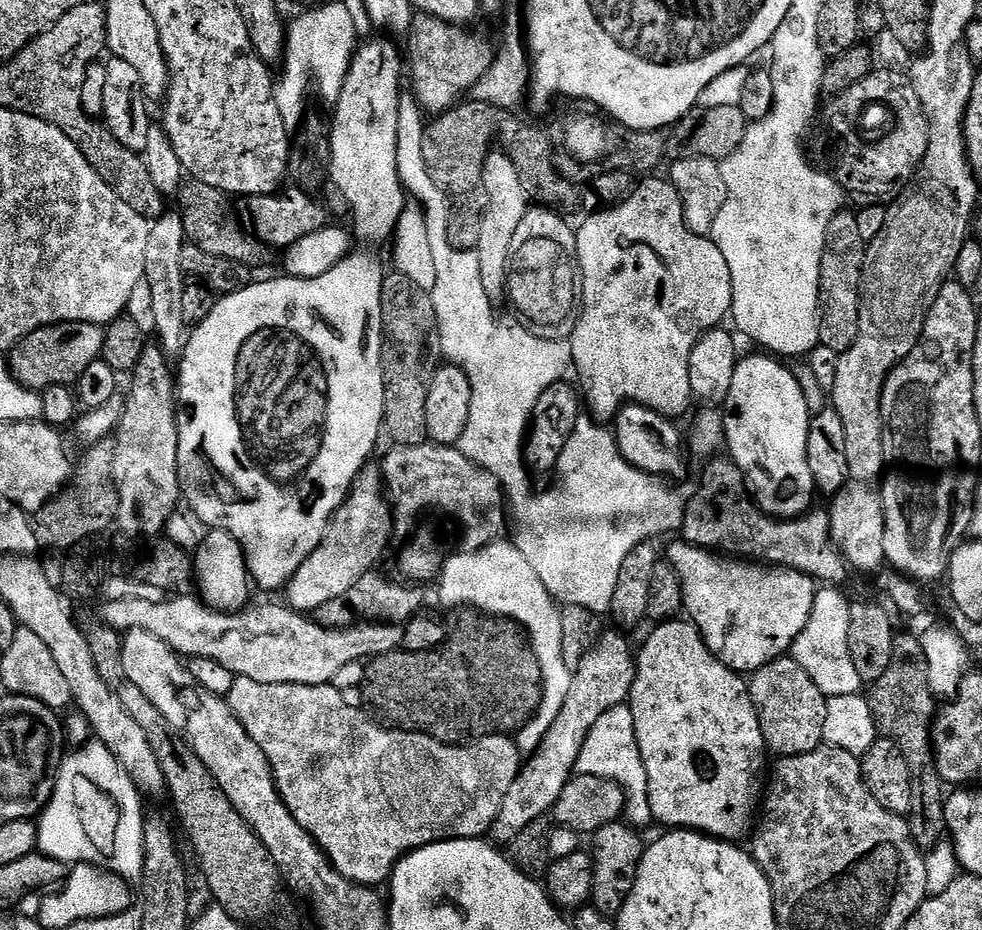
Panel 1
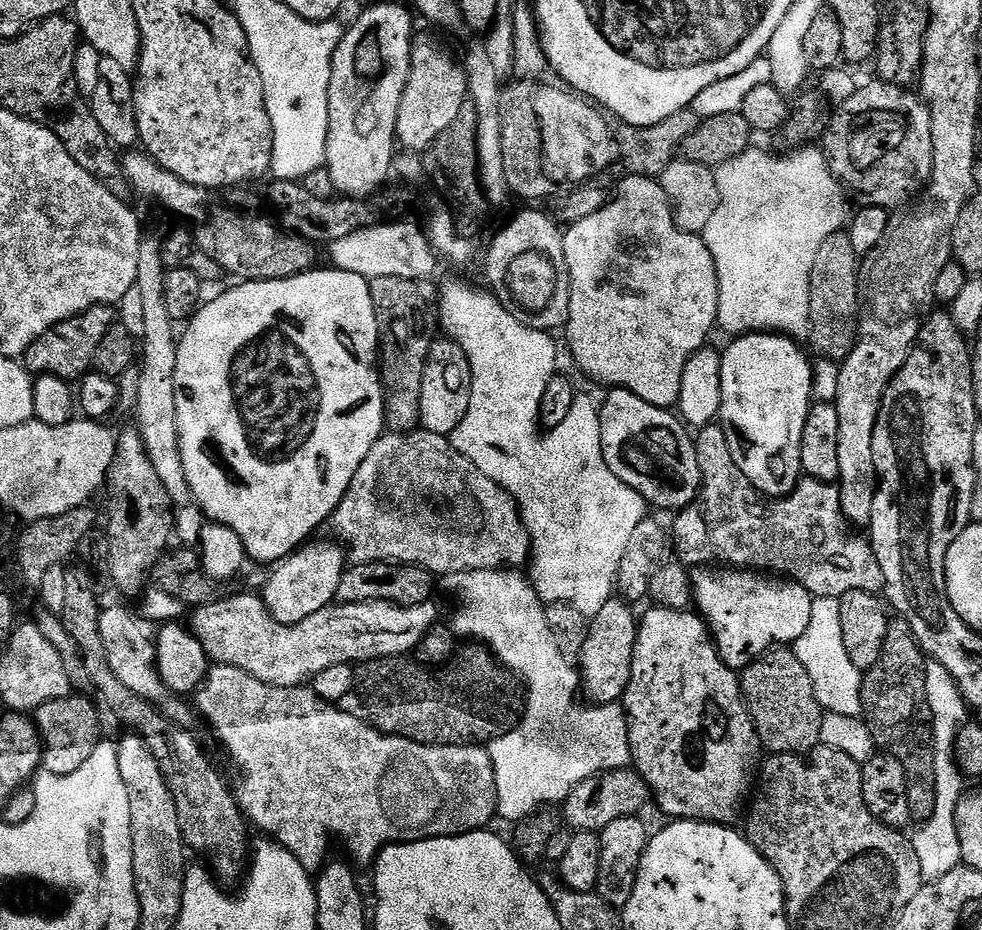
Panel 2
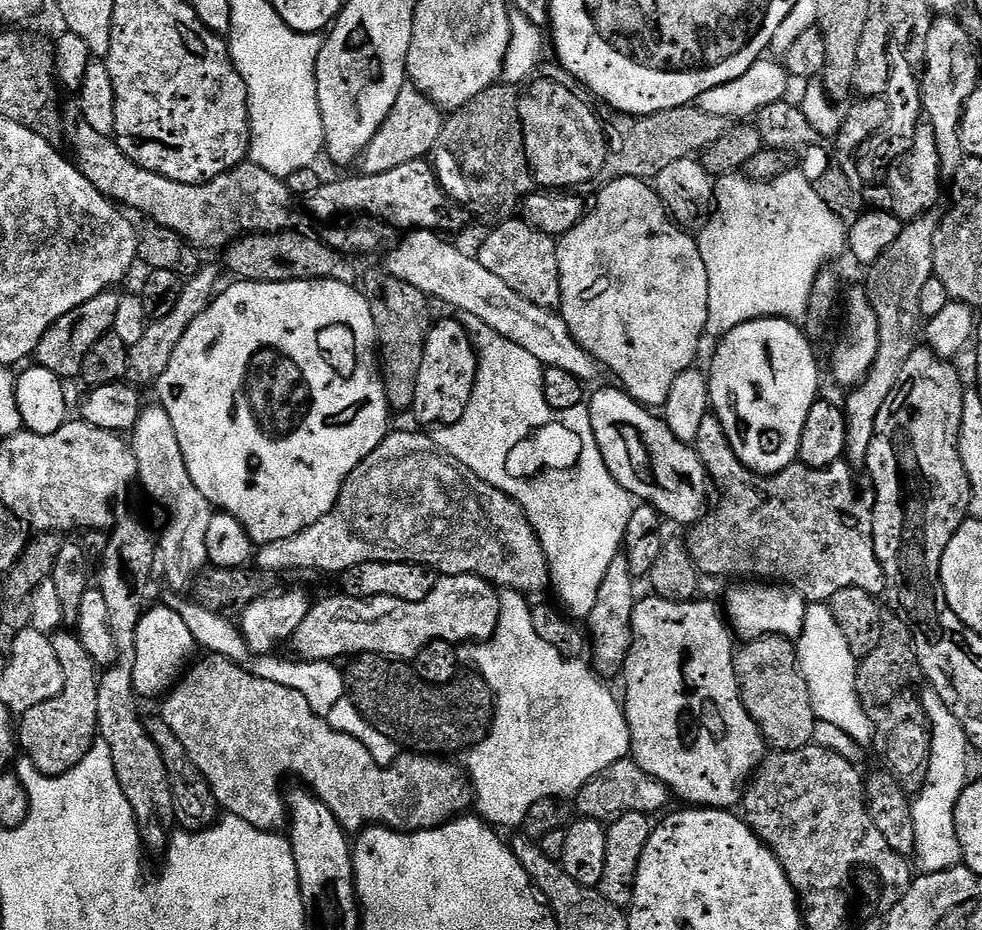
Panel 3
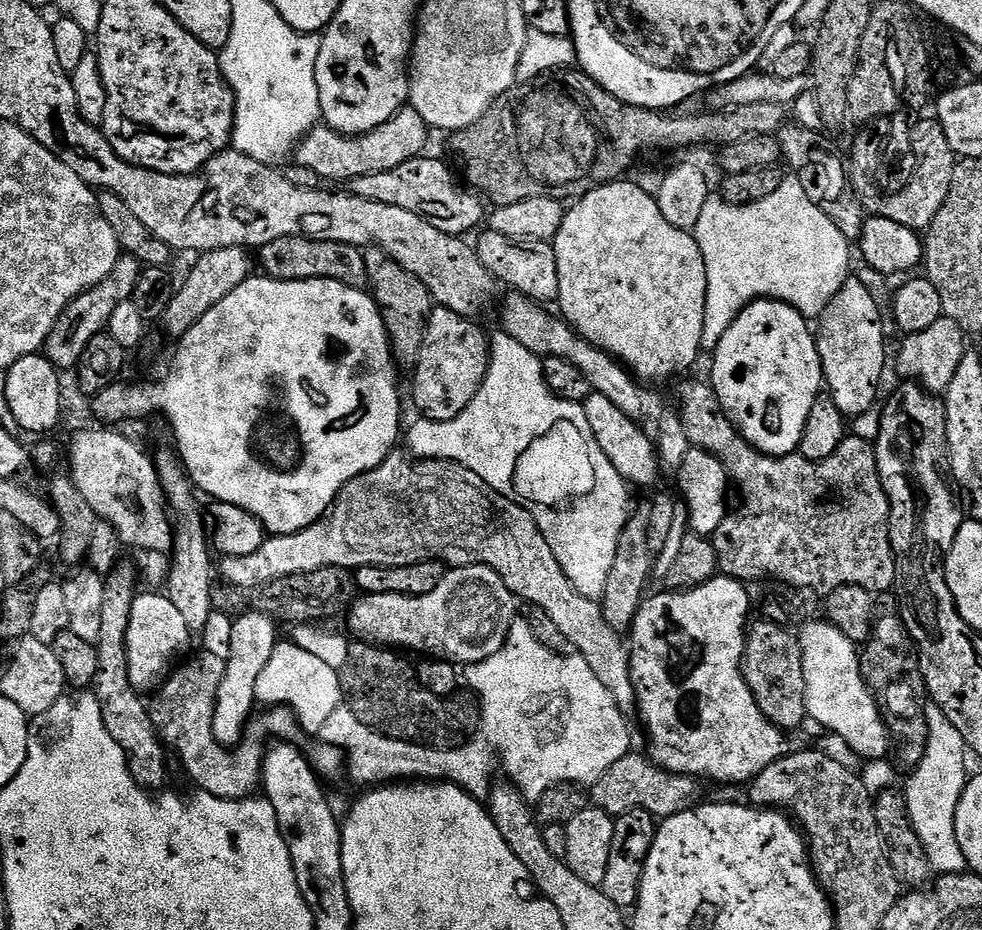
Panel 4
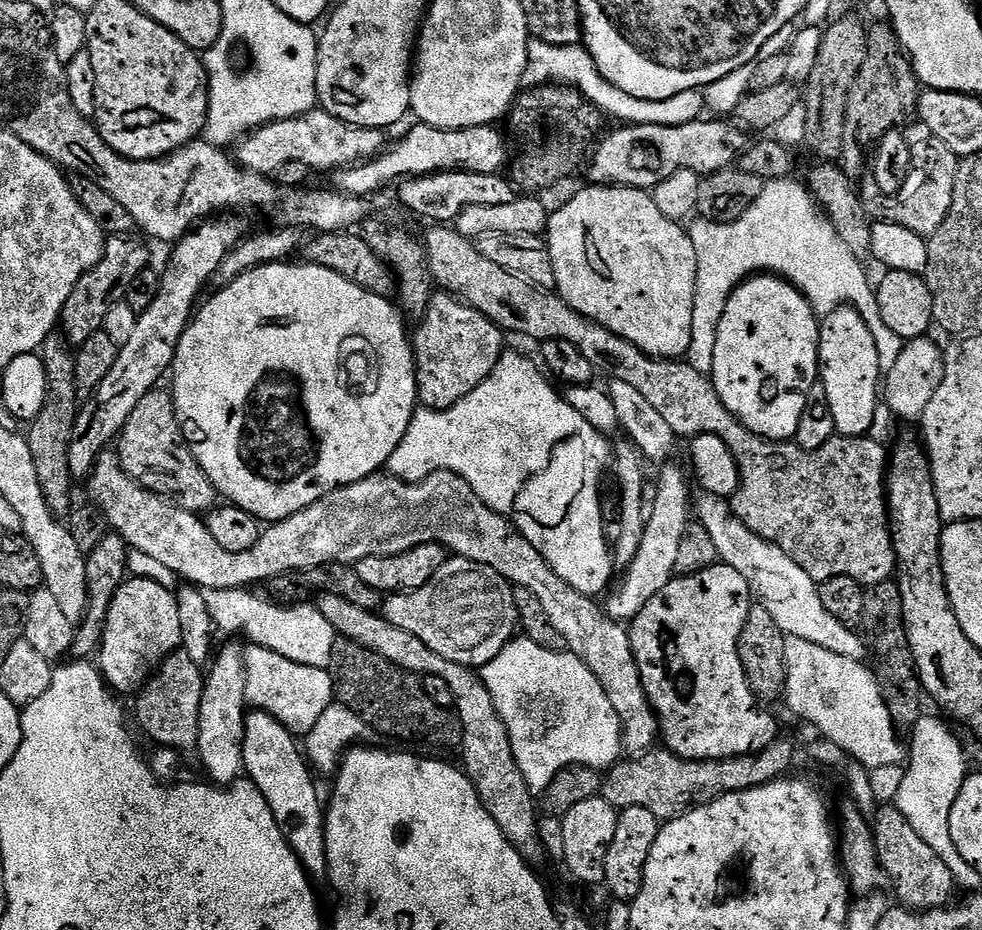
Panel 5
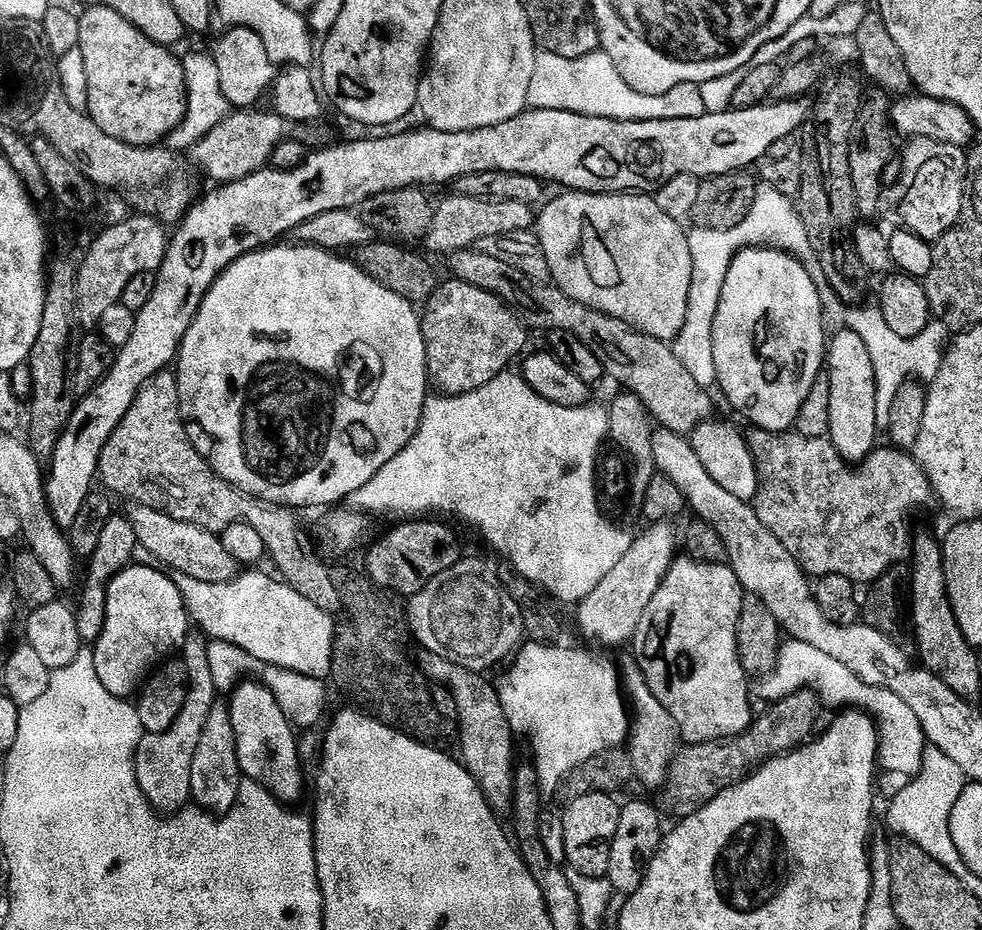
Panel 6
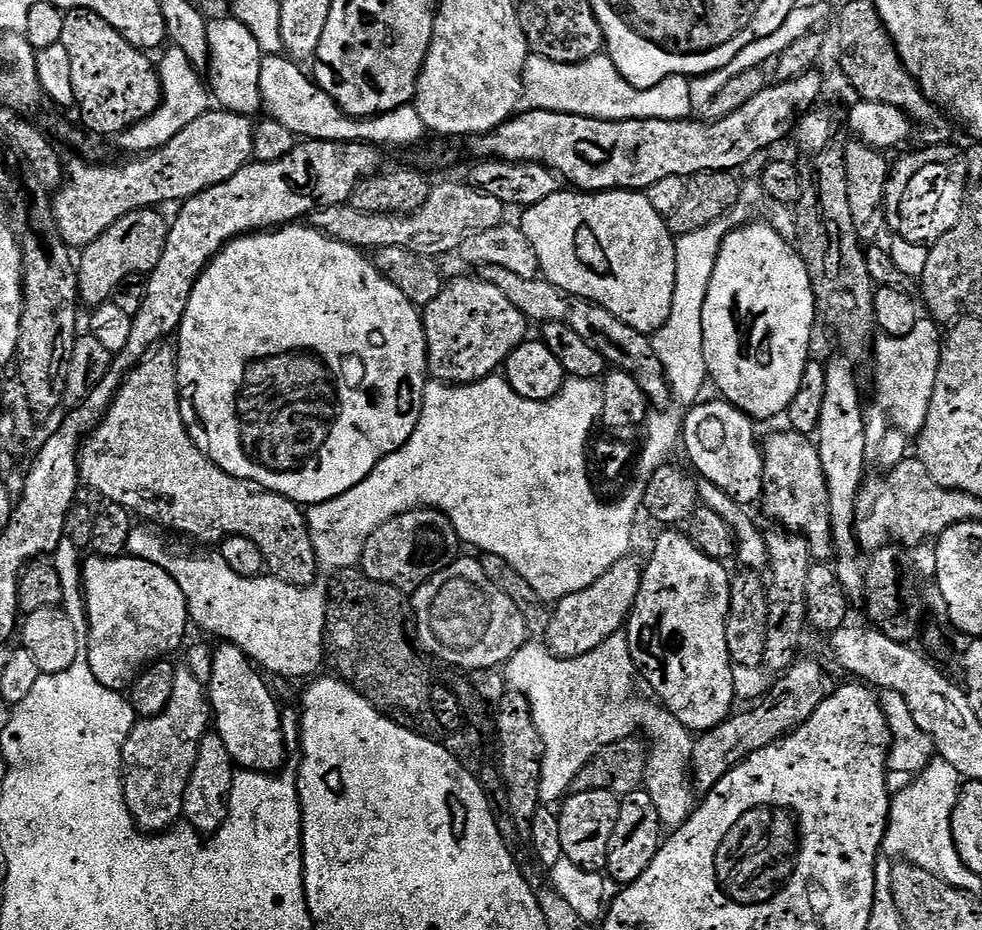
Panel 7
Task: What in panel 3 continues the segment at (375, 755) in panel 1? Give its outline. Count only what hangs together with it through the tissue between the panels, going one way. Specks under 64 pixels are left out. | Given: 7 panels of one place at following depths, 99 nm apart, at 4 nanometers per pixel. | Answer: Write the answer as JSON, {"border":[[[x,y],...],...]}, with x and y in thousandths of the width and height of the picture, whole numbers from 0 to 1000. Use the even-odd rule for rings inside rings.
{"border":[[[212,705],[209,710],[202,710],[188,722],[178,739],[166,749],[165,772],[173,781],[173,785],[177,785],[177,789],[181,789],[181,798],[185,798],[185,802],[189,802],[189,811],[210,837],[210,841],[216,847],[221,866],[231,876],[246,880],[246,884],[255,884],[255,888],[263,888],[272,895],[288,891],[288,886],[290,889],[294,885],[295,874],[291,868],[290,853],[288,851],[285,853],[285,842],[292,834],[302,834],[305,838],[302,840],[338,872],[340,880],[344,880],[346,887],[355,897],[366,896],[376,888],[390,888],[405,895],[428,895],[431,890],[445,890],[448,886],[463,882],[474,876],[482,868],[481,841],[477,838],[474,827],[469,823],[467,826],[466,823],[456,818],[459,816],[449,815],[444,811],[408,811],[399,822],[386,822],[377,813],[377,806],[373,806],[373,802],[369,802],[369,798],[365,798],[365,794],[358,794],[356,789],[348,789],[344,785],[340,785],[340,781],[336,781],[329,769],[321,767],[317,762],[316,756],[312,755],[312,751],[303,742],[297,742],[293,738],[265,729],[261,727],[260,722],[253,719],[252,723],[251,719],[243,718],[238,711],[231,710],[228,705]]]}

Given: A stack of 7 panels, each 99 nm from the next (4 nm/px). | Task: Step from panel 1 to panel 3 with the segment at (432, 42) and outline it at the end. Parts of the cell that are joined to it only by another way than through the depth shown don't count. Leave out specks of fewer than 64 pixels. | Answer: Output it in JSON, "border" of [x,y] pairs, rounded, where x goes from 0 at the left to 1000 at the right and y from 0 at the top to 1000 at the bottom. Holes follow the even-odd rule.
{"border":[[[423,92],[408,94],[405,110],[399,112],[397,123],[389,131],[385,144],[381,144],[379,152],[371,158],[365,173],[366,184],[372,189],[393,187],[393,183],[402,183],[413,174],[433,171],[444,158],[453,128],[453,122],[437,103]]]}

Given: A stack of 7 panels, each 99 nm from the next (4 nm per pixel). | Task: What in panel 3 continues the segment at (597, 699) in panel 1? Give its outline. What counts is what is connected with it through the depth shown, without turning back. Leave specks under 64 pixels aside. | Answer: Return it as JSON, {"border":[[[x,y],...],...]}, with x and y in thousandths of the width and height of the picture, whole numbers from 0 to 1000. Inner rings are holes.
{"border":[[[635,596],[627,598],[613,624],[605,653],[597,665],[597,680],[601,685],[601,705],[603,701],[604,710],[602,713],[612,728],[630,728],[642,703],[645,658],[650,644],[646,627],[648,624],[642,613],[640,599]]]}

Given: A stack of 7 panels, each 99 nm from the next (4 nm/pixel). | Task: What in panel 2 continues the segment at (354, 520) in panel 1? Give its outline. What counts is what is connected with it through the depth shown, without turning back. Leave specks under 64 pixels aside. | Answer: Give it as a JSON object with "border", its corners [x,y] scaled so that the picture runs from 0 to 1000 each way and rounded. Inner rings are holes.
{"border":[[[315,584],[278,610],[281,612],[269,628],[267,644],[273,659],[283,669],[302,671],[316,665],[316,660],[324,660],[324,656],[335,653],[342,645],[342,635],[352,610],[352,594],[345,584],[337,584]]]}

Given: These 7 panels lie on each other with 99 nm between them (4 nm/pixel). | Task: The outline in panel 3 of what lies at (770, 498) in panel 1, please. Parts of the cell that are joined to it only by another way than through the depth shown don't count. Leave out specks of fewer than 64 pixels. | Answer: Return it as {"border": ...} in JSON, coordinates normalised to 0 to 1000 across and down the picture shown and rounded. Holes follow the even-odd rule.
{"border":[[[792,340],[760,346],[740,357],[730,369],[733,371],[725,383],[725,397],[719,400],[724,442],[735,454],[747,488],[764,506],[775,512],[789,512],[812,498],[817,458],[821,458],[821,445],[825,445],[825,437],[833,428],[835,396],[831,392],[831,378],[815,352],[814,347]]]}

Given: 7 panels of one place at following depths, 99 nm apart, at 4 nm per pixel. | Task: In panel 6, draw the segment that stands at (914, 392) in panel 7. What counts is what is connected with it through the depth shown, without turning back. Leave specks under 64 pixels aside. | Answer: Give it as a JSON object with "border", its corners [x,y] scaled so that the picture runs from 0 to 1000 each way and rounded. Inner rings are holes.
{"border":[[[888,329],[888,331],[855,330],[859,331],[853,332],[851,340],[859,344],[858,352],[863,356],[874,359],[874,363],[882,368],[882,376],[886,376],[886,389],[890,389],[893,423],[900,425],[901,422],[901,427],[907,428],[911,426],[912,419],[928,406],[937,411],[948,411],[955,402],[961,388],[963,371],[967,366],[967,355],[962,348],[948,346],[934,362],[916,363],[906,355],[895,329]]]}

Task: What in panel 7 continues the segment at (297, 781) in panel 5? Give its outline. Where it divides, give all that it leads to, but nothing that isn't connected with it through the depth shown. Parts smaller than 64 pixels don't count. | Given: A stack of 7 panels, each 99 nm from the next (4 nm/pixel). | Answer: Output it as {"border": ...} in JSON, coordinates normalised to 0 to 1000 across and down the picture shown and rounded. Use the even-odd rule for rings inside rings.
{"border":[[[225,691],[225,697],[220,697],[216,702],[216,725],[214,732],[214,756],[218,771],[219,790],[226,794],[230,806],[234,806],[237,823],[254,830],[271,830],[281,832],[286,829],[289,822],[289,778],[285,775],[285,761],[273,741],[273,735],[268,731],[246,698],[237,692]]]}

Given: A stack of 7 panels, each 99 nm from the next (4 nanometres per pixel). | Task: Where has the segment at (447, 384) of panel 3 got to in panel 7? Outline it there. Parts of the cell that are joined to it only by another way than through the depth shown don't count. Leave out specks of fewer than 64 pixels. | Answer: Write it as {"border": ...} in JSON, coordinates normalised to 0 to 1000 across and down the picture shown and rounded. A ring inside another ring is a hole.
{"border":[[[457,300],[442,325],[431,328],[434,400],[449,413],[485,413],[502,403],[539,360],[540,345],[503,308],[493,301]]]}

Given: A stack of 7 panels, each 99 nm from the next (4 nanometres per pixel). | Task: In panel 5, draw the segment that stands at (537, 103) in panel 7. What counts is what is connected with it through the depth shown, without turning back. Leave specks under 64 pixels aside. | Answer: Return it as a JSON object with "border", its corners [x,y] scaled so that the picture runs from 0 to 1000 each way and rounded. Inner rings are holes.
{"border":[[[543,42],[538,48],[538,70],[534,81],[534,90],[539,96],[550,95],[553,90],[568,90],[587,95],[595,103],[596,109],[602,112],[616,126],[624,125],[631,129],[632,134],[665,133],[666,135],[695,135],[718,124],[717,100],[712,95],[695,97],[695,101],[686,101],[686,105],[677,108],[651,108],[617,88],[605,67],[599,53],[591,47],[580,49],[560,49],[556,45]]]}

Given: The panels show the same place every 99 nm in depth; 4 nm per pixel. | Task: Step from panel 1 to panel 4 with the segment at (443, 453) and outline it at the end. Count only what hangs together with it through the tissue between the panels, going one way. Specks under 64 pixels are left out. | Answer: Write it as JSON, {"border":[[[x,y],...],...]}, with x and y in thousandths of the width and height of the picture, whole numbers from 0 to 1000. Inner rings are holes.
{"border":[[[406,488],[392,490],[390,499],[384,499],[383,502],[379,503],[377,506],[369,508],[365,514],[353,517],[348,528],[343,531],[342,539],[335,545],[334,549],[329,552],[325,559],[318,560],[316,566],[302,568],[301,572],[294,576],[274,575],[267,583],[267,587],[263,587],[263,591],[259,591],[259,596],[251,596],[251,600],[227,599],[227,601],[223,603],[225,605],[224,609],[222,606],[223,618],[224,615],[228,618],[225,619],[227,627],[261,632],[265,628],[273,628],[277,624],[291,622],[295,617],[308,617],[309,615],[324,613],[331,609],[335,611],[348,611],[351,613],[362,613],[374,606],[389,609],[390,611],[400,611],[401,609],[429,606],[432,602],[443,602],[449,608],[459,609],[460,611],[474,611],[480,606],[494,606],[499,613],[503,613],[503,617],[507,617],[507,622],[517,631],[522,642],[530,644],[531,641],[532,644],[539,645],[539,651],[541,651],[542,654],[556,656],[556,661],[567,671],[568,677],[572,677],[572,682],[576,682],[576,686],[580,686],[584,698],[586,698],[589,704],[599,713],[601,720],[605,720],[609,733],[613,733],[613,738],[617,738],[617,742],[621,742],[621,746],[627,752],[627,757],[631,760],[633,769],[635,769],[636,772],[643,771],[643,769],[648,766],[648,743],[646,742],[646,733],[644,732],[644,722],[640,719],[641,698],[637,696],[636,689],[635,692],[631,689],[631,686],[633,686],[632,681],[617,671],[610,648],[601,643],[597,643],[593,639],[589,639],[589,634],[585,634],[585,630],[576,622],[572,609],[568,609],[564,596],[559,591],[557,583],[550,577],[549,572],[543,570],[537,562],[534,565],[532,560],[524,559],[519,552],[508,551],[508,548],[501,543],[502,534],[486,519],[484,510],[471,503],[469,499],[464,499],[460,495],[429,495],[427,492],[415,495],[410,495]]]}

